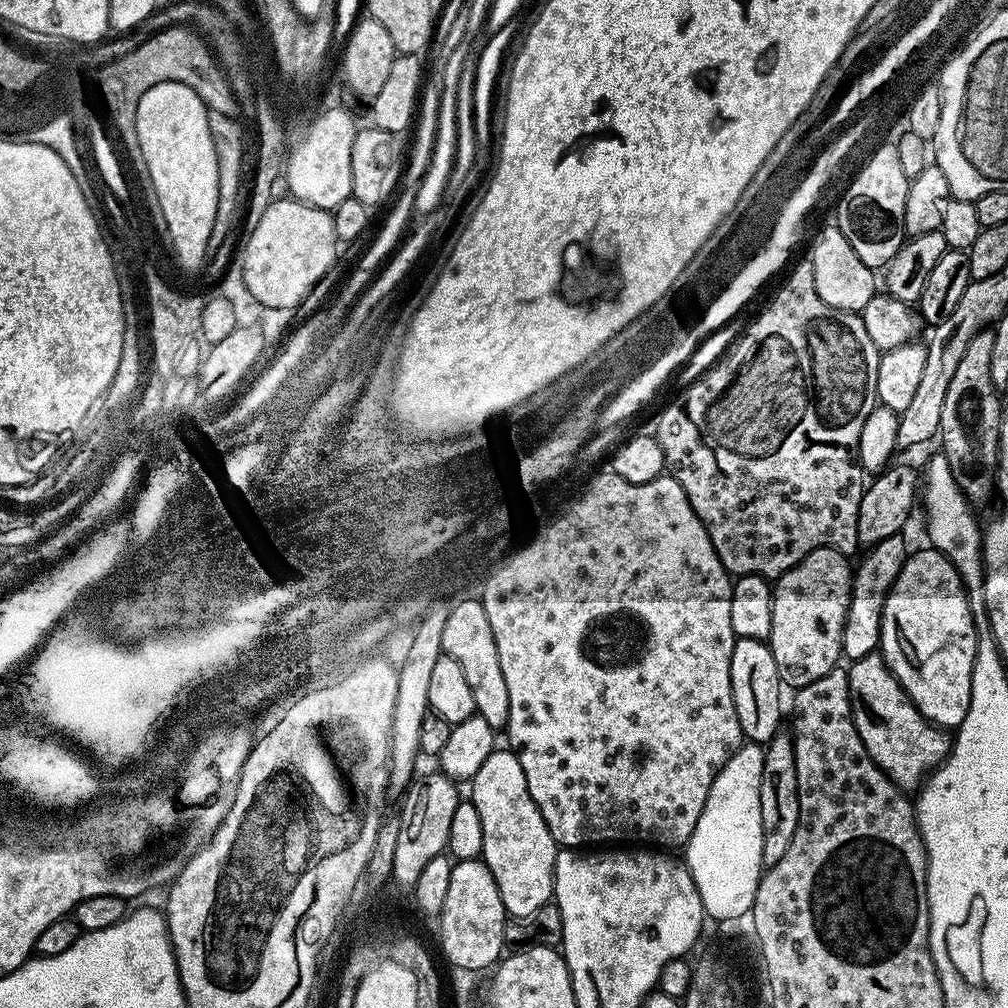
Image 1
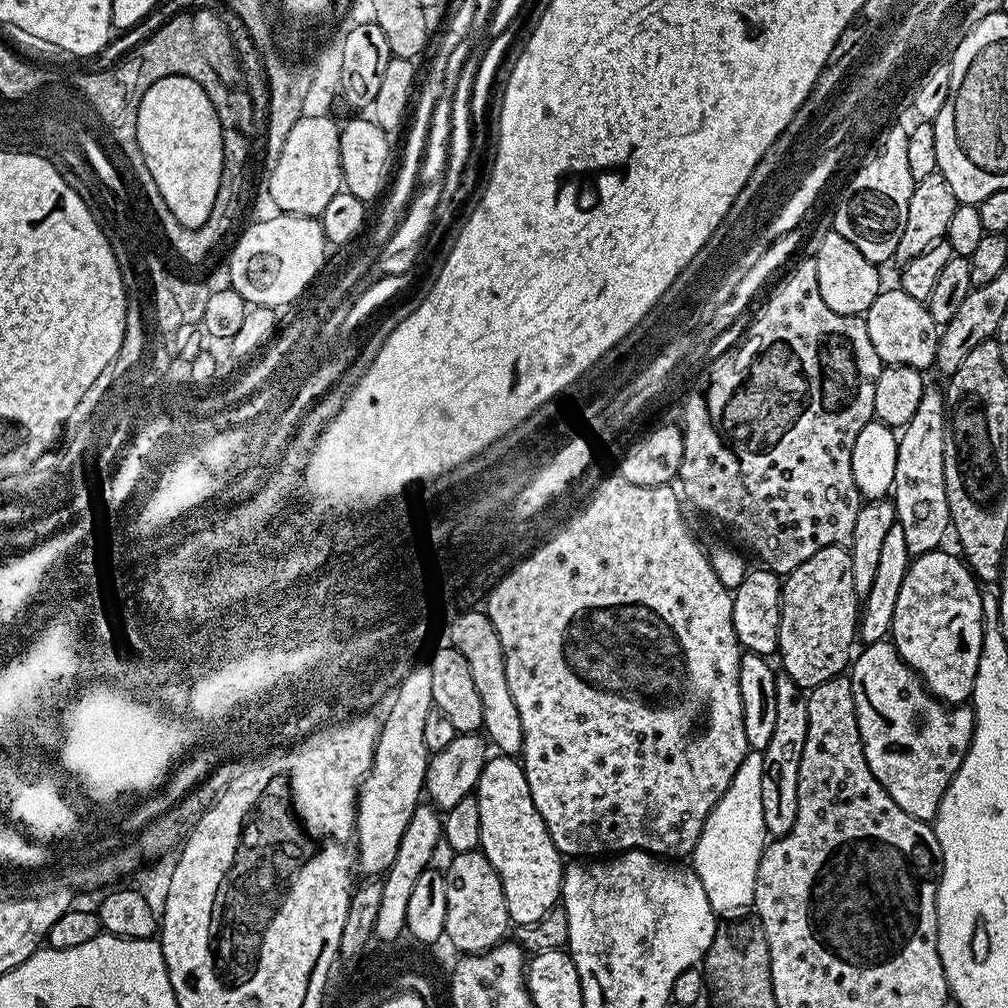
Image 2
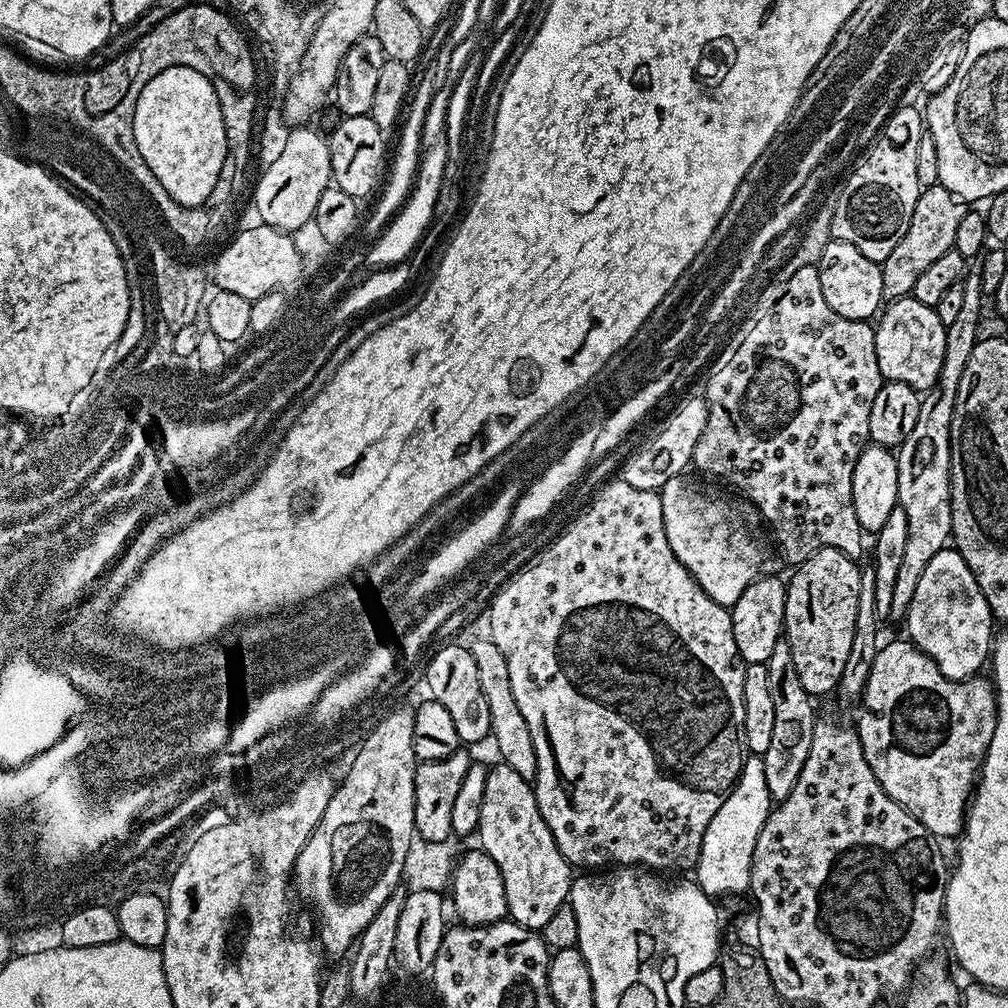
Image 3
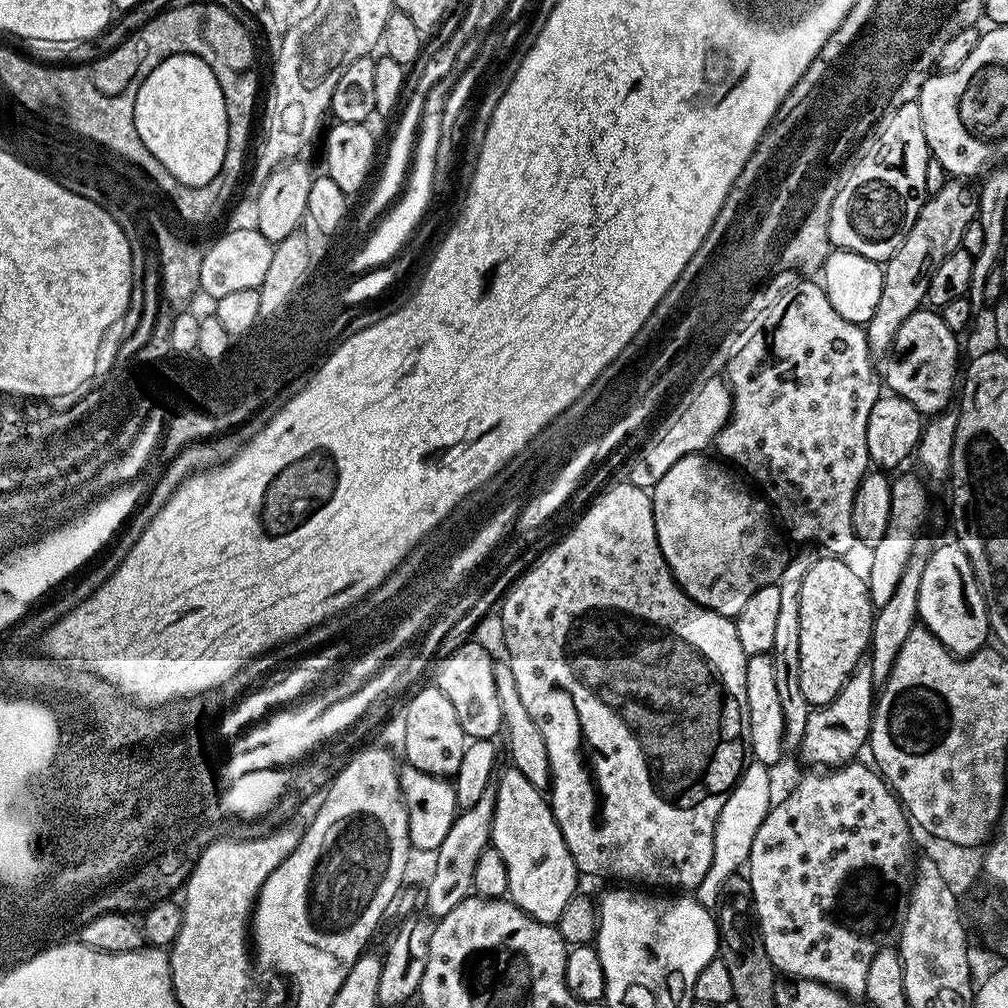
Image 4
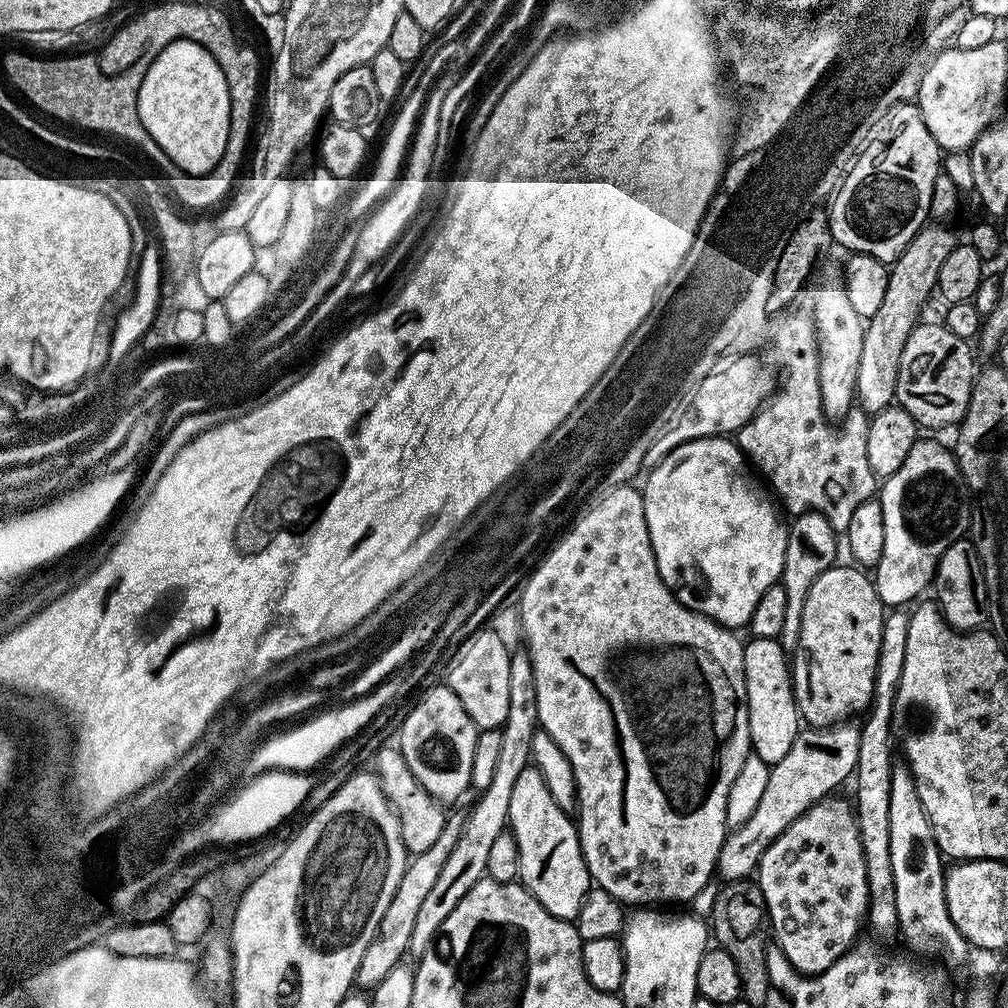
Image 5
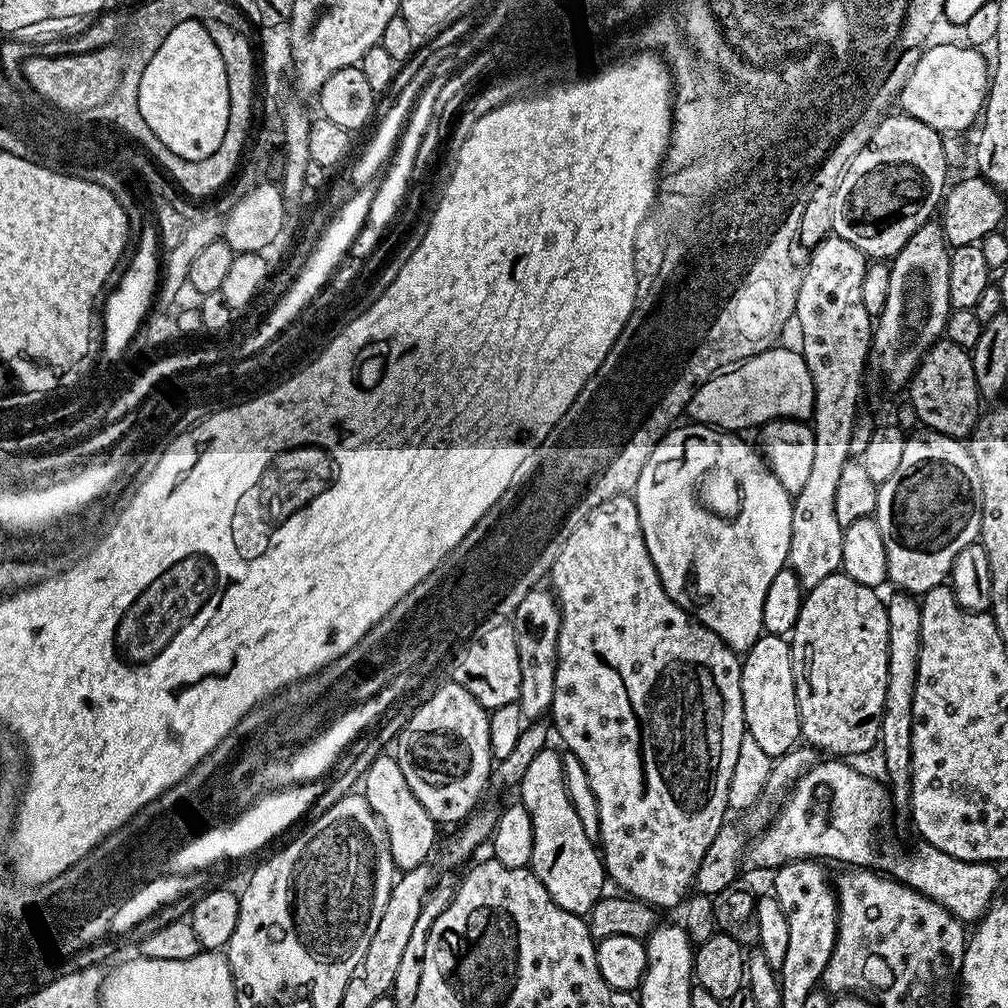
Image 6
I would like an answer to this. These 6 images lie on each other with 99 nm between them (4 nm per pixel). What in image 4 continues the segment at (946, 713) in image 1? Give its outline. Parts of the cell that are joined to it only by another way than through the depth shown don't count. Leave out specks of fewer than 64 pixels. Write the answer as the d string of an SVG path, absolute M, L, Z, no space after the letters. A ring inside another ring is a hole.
M955 542L936 544L926 562L926 570L922 570L922 586L918 586L918 610L916 611L919 623L928 628L956 656L961 658L973 656L974 653L985 647L990 640L988 627L988 607L984 601L984 592L980 583L976 581L976 571L962 546Z

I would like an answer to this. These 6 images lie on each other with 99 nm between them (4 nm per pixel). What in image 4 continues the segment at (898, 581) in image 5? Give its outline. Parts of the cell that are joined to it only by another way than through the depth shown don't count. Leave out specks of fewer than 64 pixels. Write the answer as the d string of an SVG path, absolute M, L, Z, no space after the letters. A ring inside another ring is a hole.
M919 475L916 476L900 476L892 480L890 522L886 526L886 534L882 534L882 538L871 549L872 565L869 566L868 572L866 571L868 593L872 599L873 609L886 606L886 602L890 602L890 597L898 587L898 580L906 570L912 547L923 533L920 531L923 530L924 519L928 516L928 492L924 489L925 481Z

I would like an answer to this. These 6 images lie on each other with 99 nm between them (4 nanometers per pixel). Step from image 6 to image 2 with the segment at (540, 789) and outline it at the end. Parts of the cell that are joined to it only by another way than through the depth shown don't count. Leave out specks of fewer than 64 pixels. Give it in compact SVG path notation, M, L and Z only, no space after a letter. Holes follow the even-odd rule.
M496 754L493 757L493 760L491 757L485 763L474 793L482 822L480 848L485 858L494 866L504 887L509 921L516 926L527 926L538 922L538 918L542 918L542 914L546 914L546 910L557 907L558 901L561 899L560 885L564 882L565 865L560 864L562 854L554 846L554 842L542 822L542 814L538 814L538 810L534 806L534 798L530 794L530 786L526 782L523 763L519 759L503 754Z

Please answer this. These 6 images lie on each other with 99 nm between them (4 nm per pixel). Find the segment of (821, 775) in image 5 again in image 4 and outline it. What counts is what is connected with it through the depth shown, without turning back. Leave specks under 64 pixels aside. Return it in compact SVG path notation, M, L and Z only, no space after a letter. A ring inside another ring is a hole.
M861 662L829 704L821 704L809 711L806 734L802 734L798 755L808 766L823 766L825 769L853 763L863 748L865 751L868 735L872 733L872 710L876 706L877 695L878 686L872 680L871 663Z

